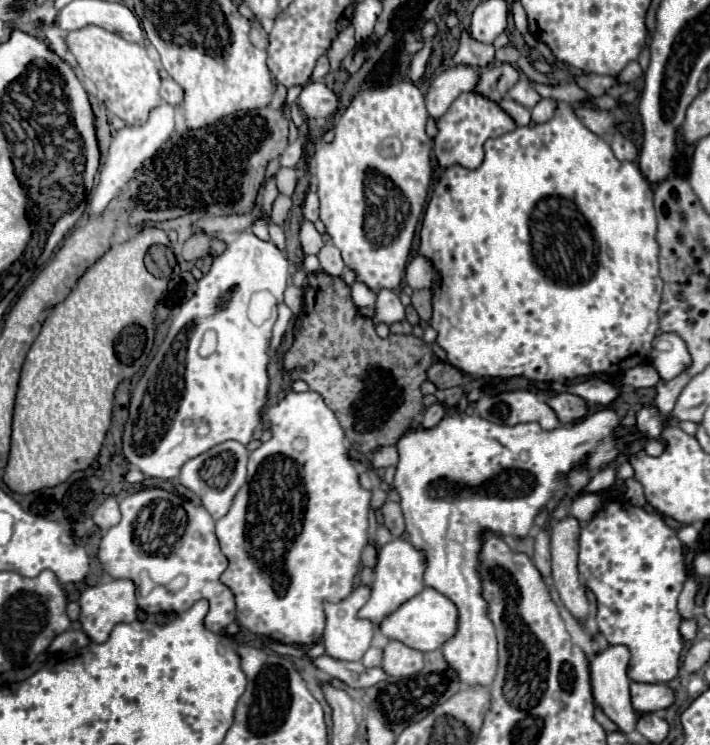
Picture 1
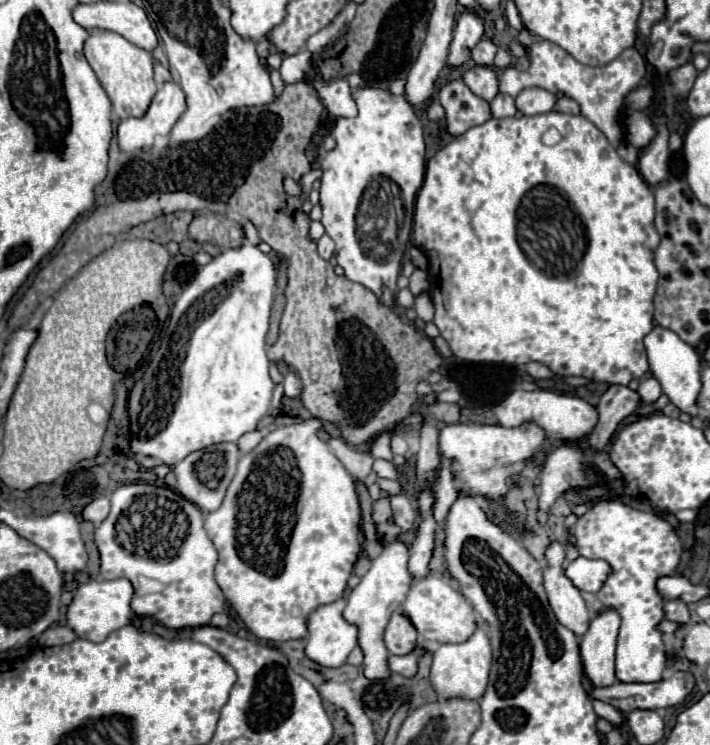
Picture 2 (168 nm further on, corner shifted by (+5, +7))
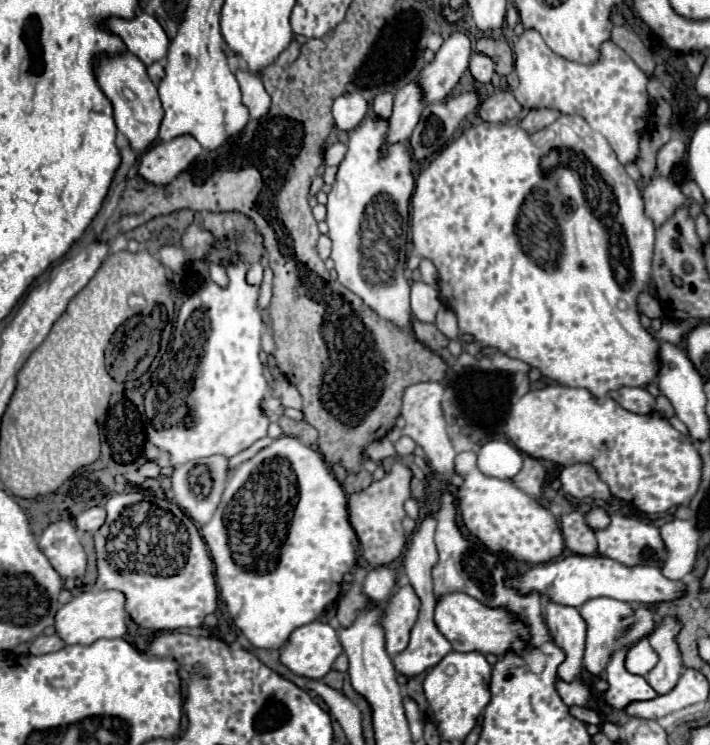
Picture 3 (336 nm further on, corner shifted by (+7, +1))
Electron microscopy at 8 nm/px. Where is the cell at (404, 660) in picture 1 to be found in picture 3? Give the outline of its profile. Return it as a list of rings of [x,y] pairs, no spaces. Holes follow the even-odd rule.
[[[408,584],[398,588],[388,600],[388,606],[384,606],[382,628],[386,632],[384,634],[386,652],[392,658],[408,646],[410,632],[412,632],[412,626],[416,624],[418,612],[420,612],[420,598]]]

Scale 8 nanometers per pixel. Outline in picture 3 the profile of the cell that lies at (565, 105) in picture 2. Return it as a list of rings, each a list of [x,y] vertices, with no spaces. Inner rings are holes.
[[[530,110],[524,120],[520,120],[520,126],[528,130],[528,134],[534,134],[536,130],[542,130],[550,126],[560,116],[558,110]]]

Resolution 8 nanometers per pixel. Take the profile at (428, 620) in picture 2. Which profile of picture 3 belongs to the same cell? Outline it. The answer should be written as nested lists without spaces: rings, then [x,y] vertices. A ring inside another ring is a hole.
[[[462,592],[446,594],[436,602],[434,622],[456,652],[482,652],[500,658],[504,650],[526,648],[524,642],[520,642],[520,634],[528,634],[528,630],[524,630],[520,622],[512,622],[512,618],[504,614],[504,610],[492,610],[490,606],[484,606],[482,602],[476,602],[476,598]]]

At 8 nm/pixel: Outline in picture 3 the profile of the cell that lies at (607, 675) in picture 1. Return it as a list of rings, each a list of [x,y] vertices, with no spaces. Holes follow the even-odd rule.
[[[592,598],[584,602],[580,608],[580,616],[586,620],[588,632],[586,632],[586,652],[584,652],[584,668],[590,674],[602,674],[606,670],[606,664],[610,656],[630,644],[636,644],[640,638],[648,636],[654,630],[654,610],[644,604],[628,604],[628,602],[616,602],[614,598]]]

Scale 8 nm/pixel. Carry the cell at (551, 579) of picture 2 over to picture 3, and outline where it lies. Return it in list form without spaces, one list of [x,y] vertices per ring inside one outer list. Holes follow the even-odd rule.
[[[546,602],[546,626],[552,634],[552,640],[564,650],[566,660],[558,666],[558,678],[564,682],[574,682],[582,672],[582,656],[584,656],[584,636],[586,622],[576,608],[560,606],[554,602]]]

